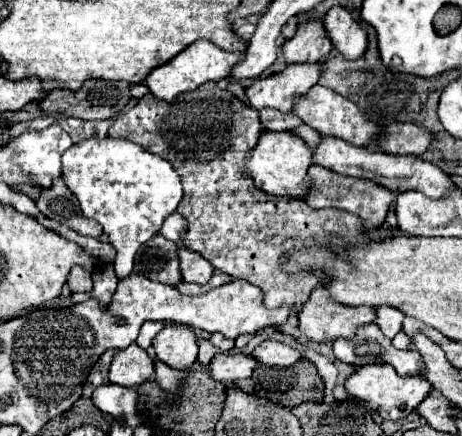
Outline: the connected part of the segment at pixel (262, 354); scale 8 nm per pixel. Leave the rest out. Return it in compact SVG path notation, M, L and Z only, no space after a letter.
M264 340L254 352L252 356L260 362L260 364L266 364L266 366L294 366L300 358L302 358L302 352L284 344L284 342L278 342L278 340Z

